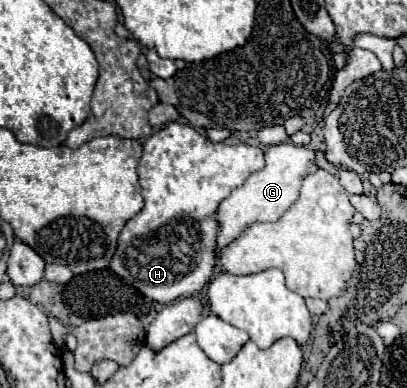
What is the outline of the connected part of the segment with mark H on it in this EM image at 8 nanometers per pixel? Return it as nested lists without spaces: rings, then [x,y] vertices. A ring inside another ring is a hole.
[[[167,123],[157,133],[153,133],[143,143],[143,157],[139,161],[137,173],[141,183],[141,193],[145,199],[145,207],[123,227],[119,235],[119,247],[111,261],[111,269],[133,283],[145,297],[157,303],[173,303],[179,297],[189,297],[195,291],[201,291],[207,281],[213,277],[213,269],[217,263],[215,257],[215,233],[217,223],[213,213],[217,205],[243,181],[263,169],[263,151],[251,145],[225,145],[213,143],[205,139],[195,127],[187,123]]]

